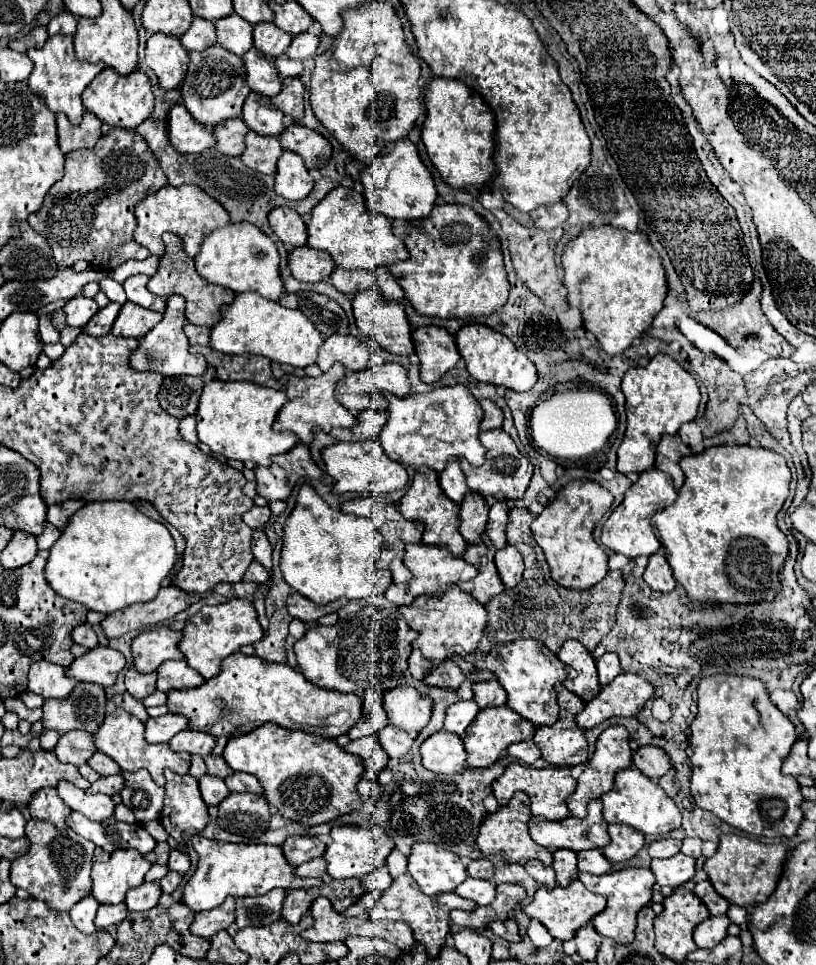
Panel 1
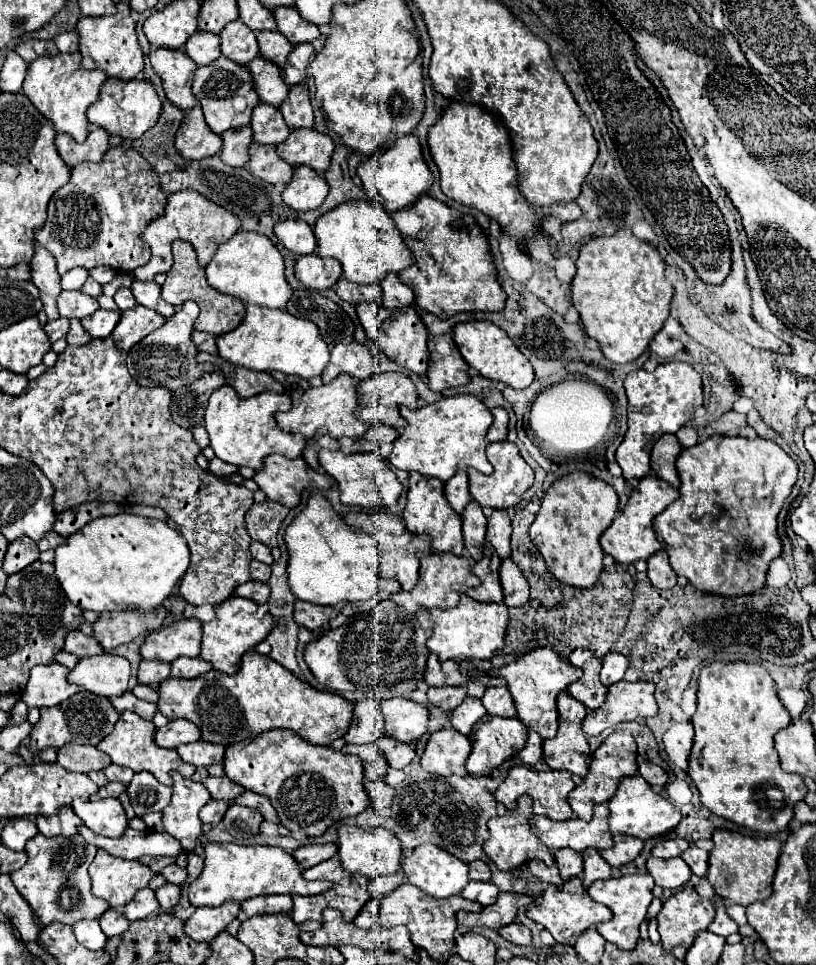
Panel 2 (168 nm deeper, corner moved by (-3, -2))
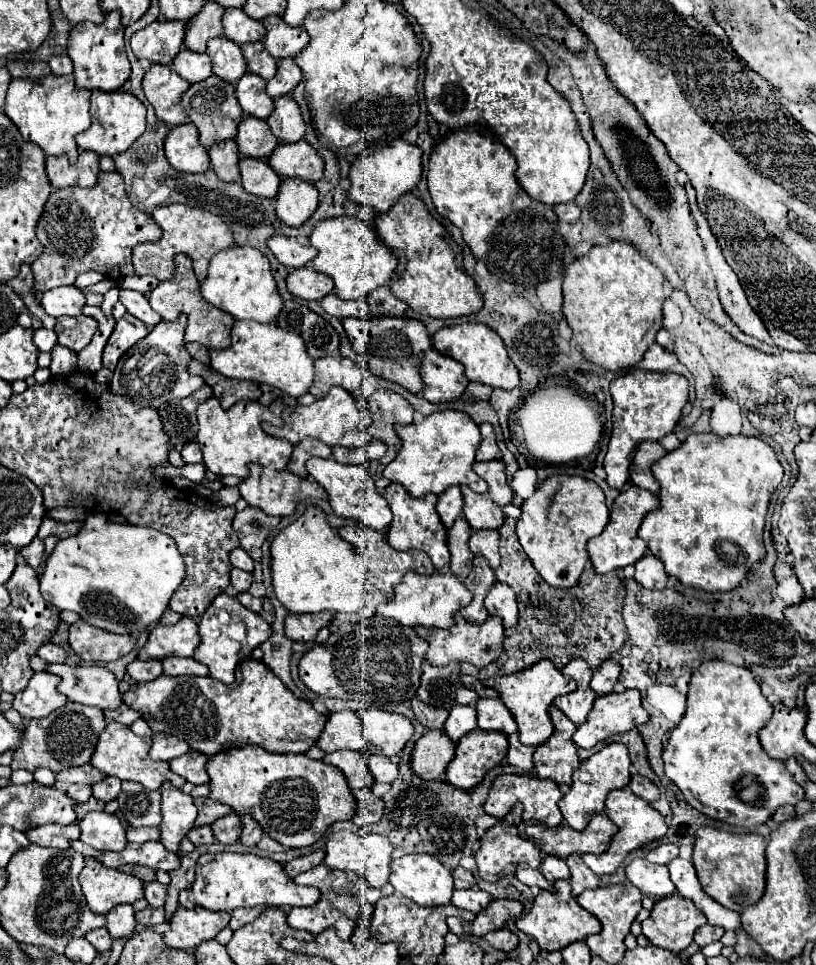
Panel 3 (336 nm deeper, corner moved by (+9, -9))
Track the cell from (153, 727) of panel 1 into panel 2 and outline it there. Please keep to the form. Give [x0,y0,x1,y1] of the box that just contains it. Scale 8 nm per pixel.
[155,719,199,749]

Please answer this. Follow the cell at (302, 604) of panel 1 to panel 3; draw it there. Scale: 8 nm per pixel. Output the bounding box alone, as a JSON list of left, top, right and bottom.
[285,612,333,642]

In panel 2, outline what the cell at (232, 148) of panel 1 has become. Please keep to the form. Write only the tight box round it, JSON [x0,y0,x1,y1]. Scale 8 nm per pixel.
[221,127,253,167]

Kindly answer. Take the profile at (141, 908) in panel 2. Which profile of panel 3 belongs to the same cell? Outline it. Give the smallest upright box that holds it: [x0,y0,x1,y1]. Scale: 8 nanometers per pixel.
[107,906,135,938]

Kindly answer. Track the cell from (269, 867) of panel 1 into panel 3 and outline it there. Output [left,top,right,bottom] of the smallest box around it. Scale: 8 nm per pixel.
[179,854,321,912]

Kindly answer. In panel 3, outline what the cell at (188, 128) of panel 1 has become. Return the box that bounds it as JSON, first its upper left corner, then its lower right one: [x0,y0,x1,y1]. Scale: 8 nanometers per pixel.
[165,124,209,174]

